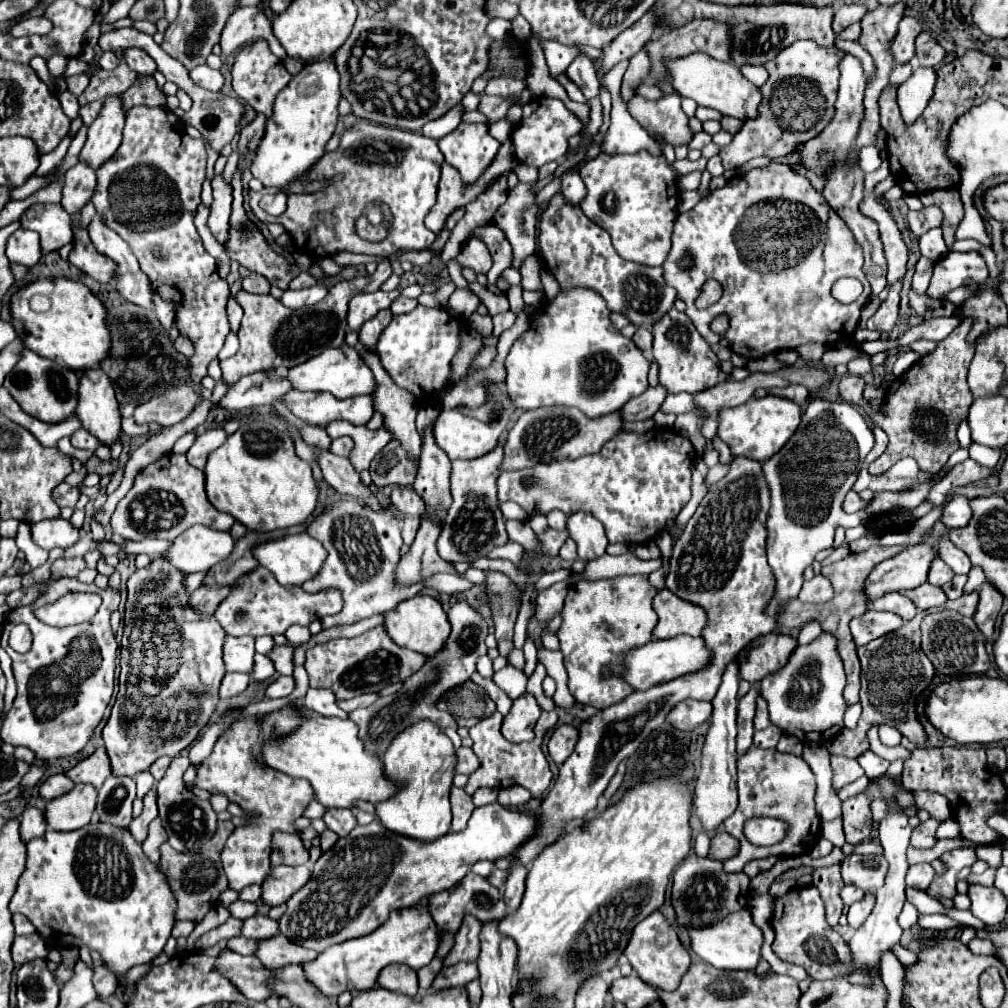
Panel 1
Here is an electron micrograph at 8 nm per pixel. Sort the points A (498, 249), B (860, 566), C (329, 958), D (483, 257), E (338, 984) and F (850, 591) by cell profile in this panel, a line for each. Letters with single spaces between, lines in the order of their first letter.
A
B F
C E
D

